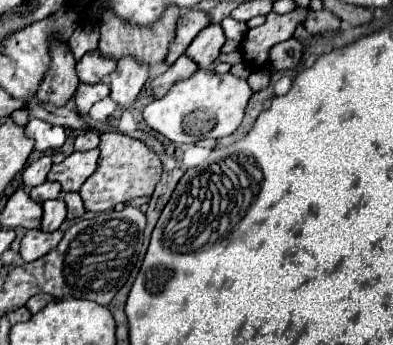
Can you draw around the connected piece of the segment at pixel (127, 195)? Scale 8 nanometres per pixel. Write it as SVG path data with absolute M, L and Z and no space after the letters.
M102 133L98 149L100 149L98 169L80 189L86 211L94 213L110 211L118 203L154 193L154 187L162 177L162 161L144 141L126 137L122 133Z

